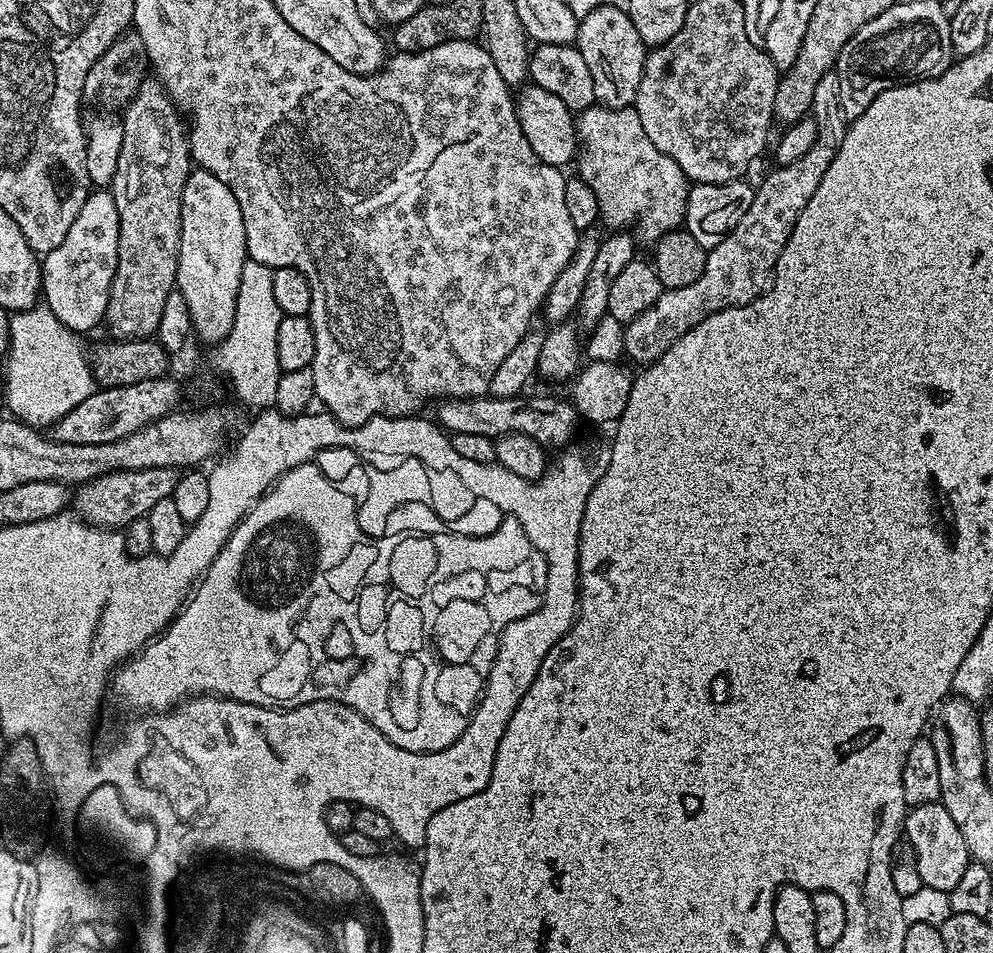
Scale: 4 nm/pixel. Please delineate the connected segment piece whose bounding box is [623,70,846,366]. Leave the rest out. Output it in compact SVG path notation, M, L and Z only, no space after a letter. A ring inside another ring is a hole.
M835 70L822 74L822 78L818 78L818 86L814 86L810 119L816 124L814 146L810 146L810 150L806 150L806 154L802 154L802 158L798 158L798 162L773 167L773 172L761 184L758 184L754 202L750 202L750 210L746 210L746 214L742 214L738 226L734 226L734 230L730 230L730 234L726 234L726 238L722 238L722 242L718 242L718 246L707 249L706 270L702 274L702 278L698 278L698 282L690 282L690 286L670 288L661 292L658 302L654 302L654 306L650 306L650 310L646 310L638 318L631 320L629 324L623 325L624 356L628 360L632 359L634 363L640 364L639 366L653 364L655 360L662 358L662 354L666 354L666 350L670 350L670 346L674 342L678 342L678 338L682 338L682 334L686 334L691 328L698 326L710 314L714 314L718 310L749 304L768 291L778 258L794 230L794 222L798 222L798 214L806 206L806 202L810 202L810 198L814 198L814 190L818 190L823 176L826 175L826 170L830 170L830 162L834 162L834 154L838 150L838 146L844 141L846 121L842 110L838 74Z

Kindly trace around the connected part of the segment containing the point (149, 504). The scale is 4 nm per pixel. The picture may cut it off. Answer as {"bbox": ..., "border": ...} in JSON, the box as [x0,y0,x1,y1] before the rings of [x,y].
{"bbox":[74,466,181,530],"border":[[[158,466],[146,470],[126,470],[125,472],[107,472],[105,476],[79,485],[74,492],[74,508],[87,523],[98,528],[123,530],[130,522],[143,520],[150,510],[162,500],[171,497],[174,486],[178,486],[181,469]]]}

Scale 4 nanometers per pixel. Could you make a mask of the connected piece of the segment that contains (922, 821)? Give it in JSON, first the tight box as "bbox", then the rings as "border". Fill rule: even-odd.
{"bbox":[903,802,970,893],"border":[[[939,802],[909,807],[908,815],[904,817],[903,835],[907,847],[914,850],[914,858],[918,862],[918,878],[922,878],[924,887],[946,893],[954,890],[970,863],[970,857],[962,833],[954,818],[950,818],[950,810],[946,810]]]}

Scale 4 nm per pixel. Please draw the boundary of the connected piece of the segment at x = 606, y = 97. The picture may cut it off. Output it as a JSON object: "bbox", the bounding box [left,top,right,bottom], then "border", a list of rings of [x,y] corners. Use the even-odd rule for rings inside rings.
{"bbox":[574,2,646,108],"border":[[[605,2],[592,10],[590,14],[580,18],[580,29],[576,35],[574,45],[582,54],[582,59],[586,62],[586,67],[590,70],[590,78],[594,78],[594,94],[596,104],[605,108],[630,108],[635,105],[638,86],[642,82],[644,73],[644,57],[646,46],[642,38],[638,38],[638,30],[634,30],[634,22],[630,22],[627,11],[611,2]]]}

